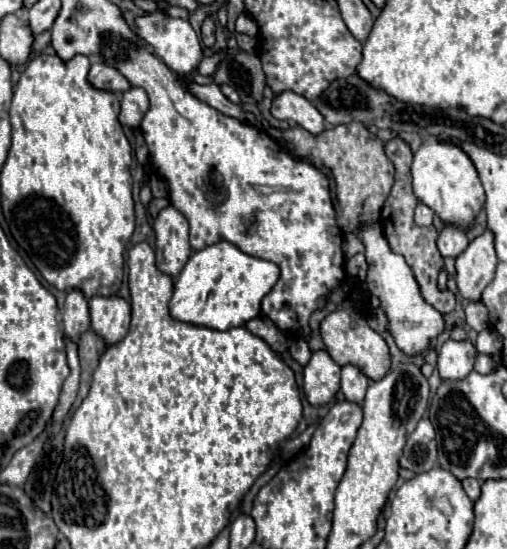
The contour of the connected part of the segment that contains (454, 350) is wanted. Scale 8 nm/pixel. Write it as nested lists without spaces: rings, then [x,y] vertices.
[[[469,338],[465,340],[445,340],[437,350],[437,368],[443,380],[459,380],[473,370],[477,350]]]

